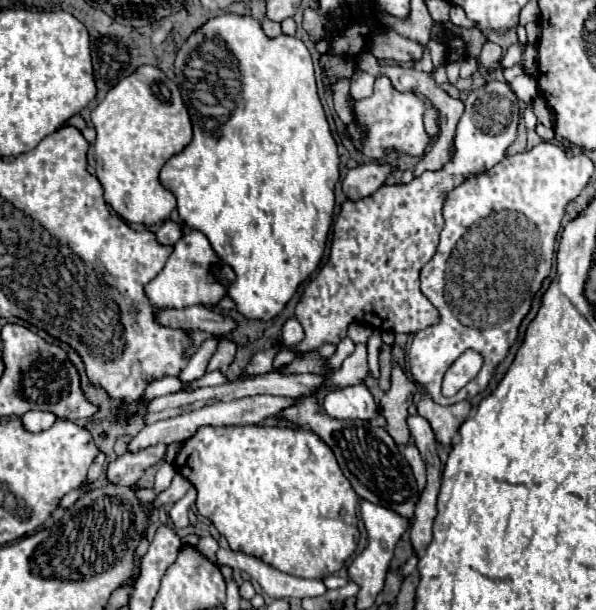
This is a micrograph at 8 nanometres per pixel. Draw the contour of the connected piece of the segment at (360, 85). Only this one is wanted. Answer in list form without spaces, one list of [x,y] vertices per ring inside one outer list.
[[[362,72],[360,78],[350,84],[350,94],[354,100],[368,98],[368,96],[372,96],[372,92],[374,92],[374,76],[368,72]]]

